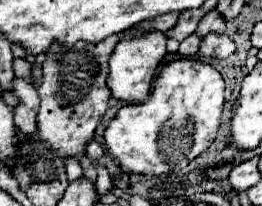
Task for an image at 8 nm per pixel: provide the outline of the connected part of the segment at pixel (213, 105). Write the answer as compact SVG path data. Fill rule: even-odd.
M180 58L170 64L164 64L162 72L154 80L152 96L142 104L130 104L120 108L120 112L112 118L104 132L104 146L108 154L118 160L122 172L126 174L146 174L159 176L168 170L182 170L188 166L196 156L200 156L216 138L220 118L224 106L224 80L216 68L204 64L194 58ZM164 154L170 154L170 166L164 162Z

